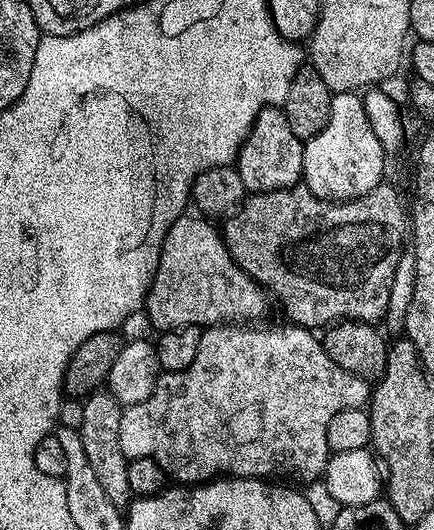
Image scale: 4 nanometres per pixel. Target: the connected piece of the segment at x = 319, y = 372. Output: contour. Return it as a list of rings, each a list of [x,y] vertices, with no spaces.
[[[224,322],[214,326],[203,328],[201,334],[201,346],[197,346],[197,354],[193,357],[193,362],[189,362],[189,366],[180,372],[163,372],[153,386],[153,394],[149,394],[149,398],[145,398],[145,402],[137,402],[136,404],[128,404],[124,407],[121,414],[121,450],[126,454],[128,460],[136,460],[137,458],[153,458],[153,462],[157,462],[157,466],[161,466],[163,471],[167,473],[172,481],[178,482],[183,486],[198,486],[208,480],[222,477],[226,474],[228,477],[233,476],[254,476],[256,478],[278,478],[283,482],[299,482],[295,480],[303,480],[302,482],[315,482],[320,479],[327,471],[327,457],[331,455],[332,450],[329,446],[329,420],[333,418],[333,414],[337,414],[346,408],[362,408],[371,399],[372,385],[368,383],[364,377],[353,374],[349,370],[341,370],[341,366],[337,366],[337,362],[333,362],[333,358],[329,358],[329,354],[325,354],[320,337],[314,331],[298,327],[290,322],[283,322],[280,328],[255,328],[259,326],[244,326],[239,322]]]

